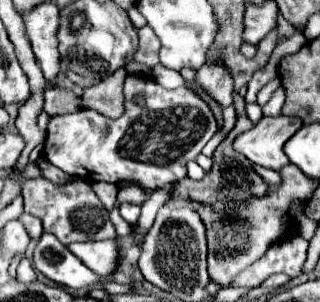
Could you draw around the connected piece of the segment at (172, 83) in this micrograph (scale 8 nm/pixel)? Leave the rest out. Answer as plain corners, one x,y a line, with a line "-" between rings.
158,64
156,68
152,68
152,76
154,76
154,80
156,80
160,86
164,86
164,88
178,88
178,86
184,86
184,84
186,84
186,80
182,78
180,72
168,70
168,68
162,66
162,64

